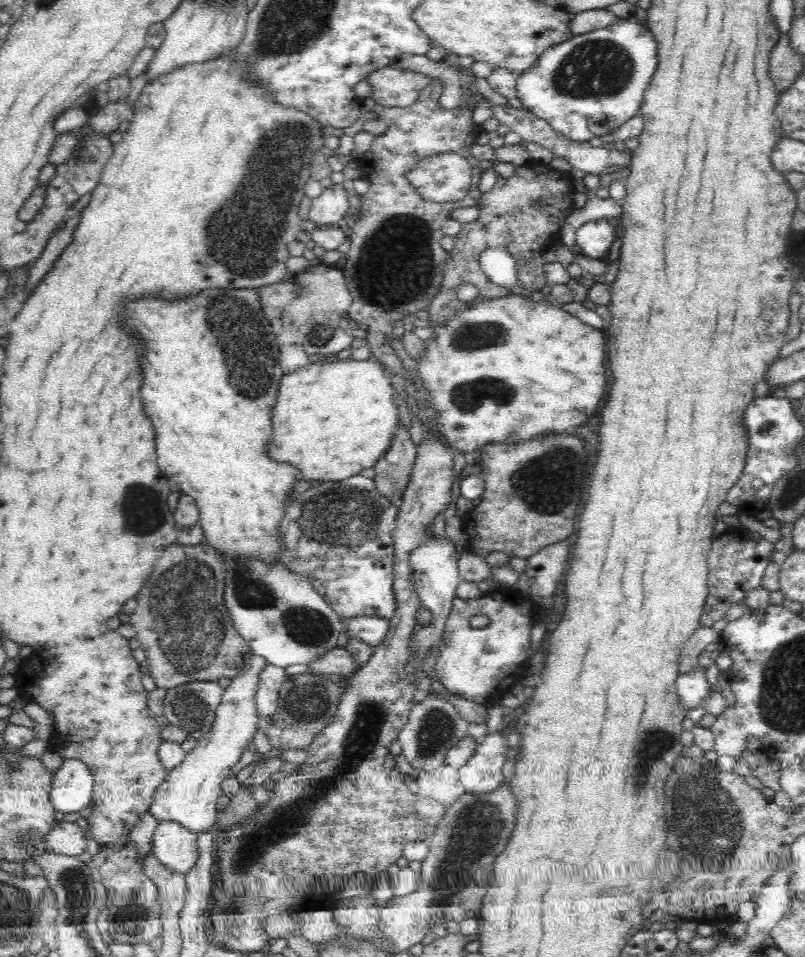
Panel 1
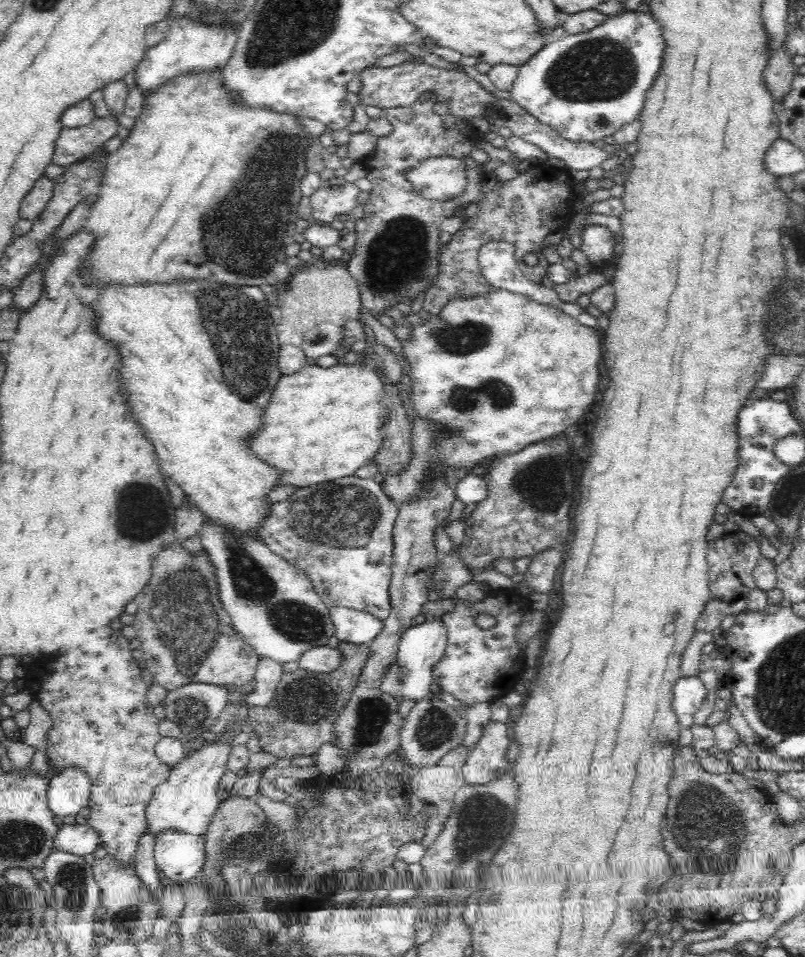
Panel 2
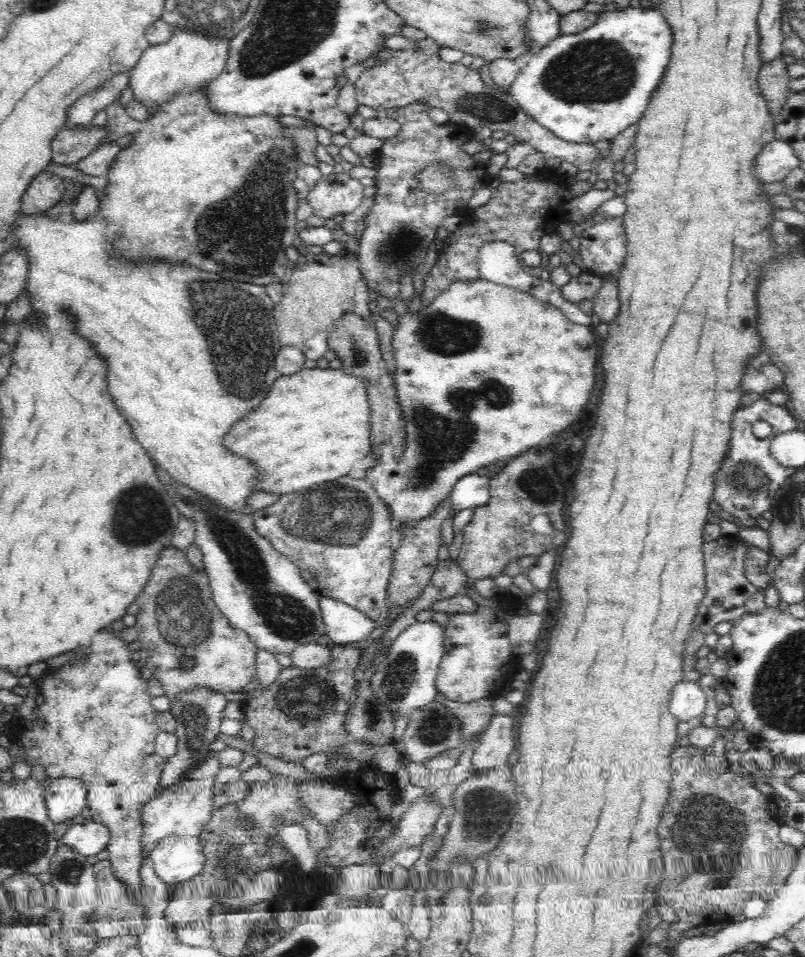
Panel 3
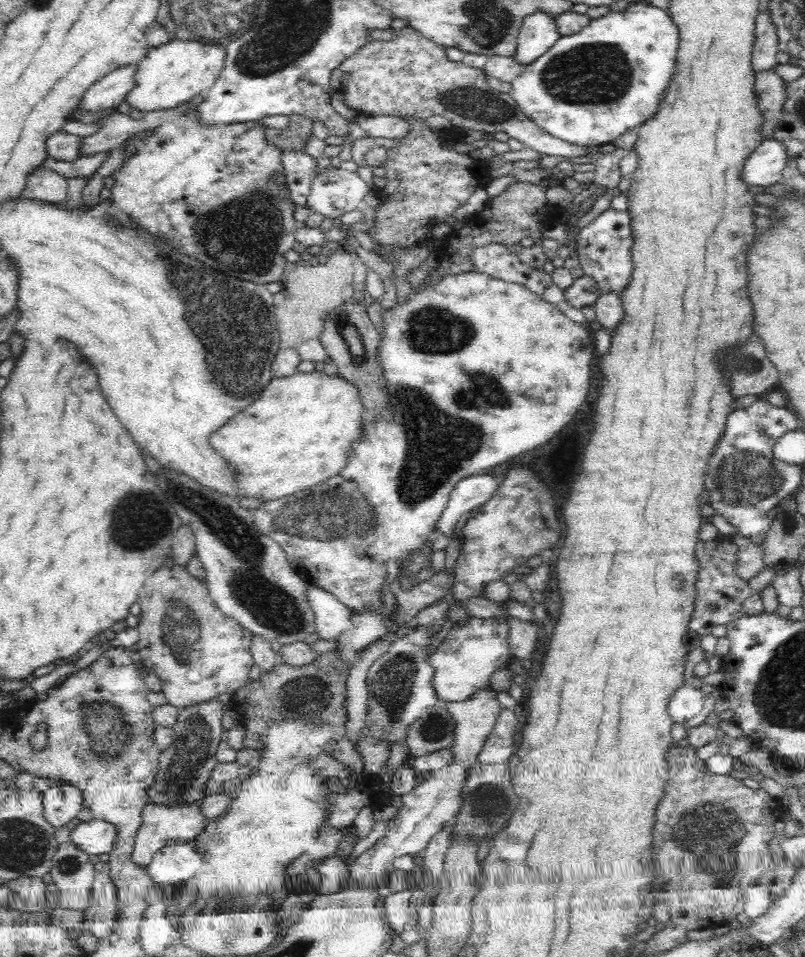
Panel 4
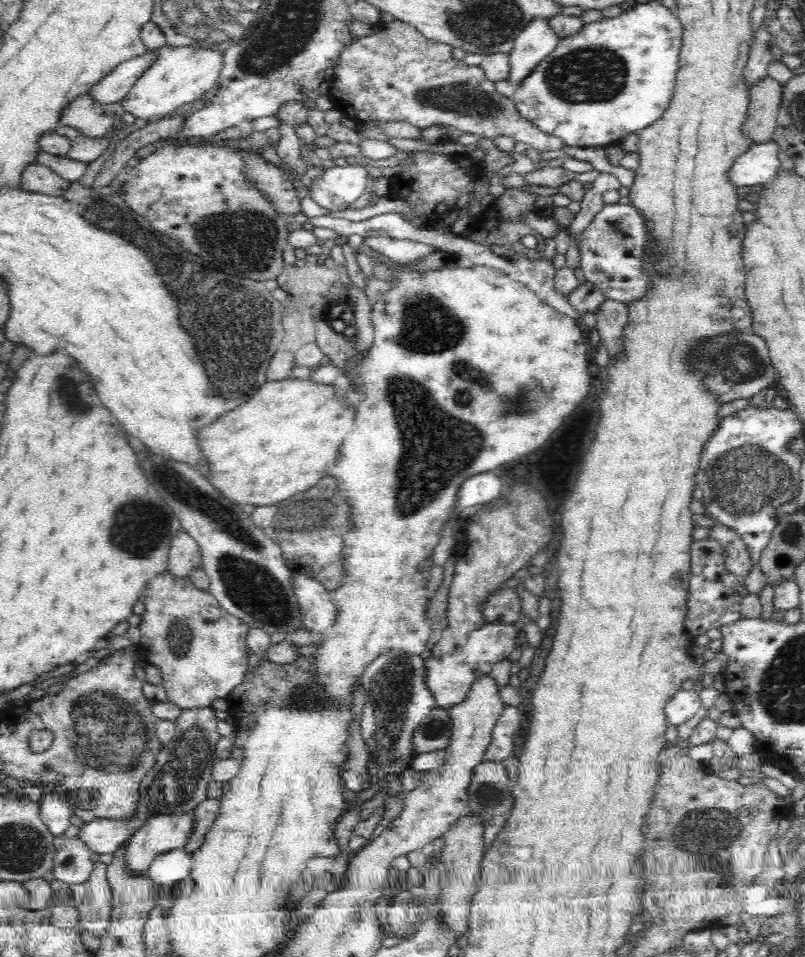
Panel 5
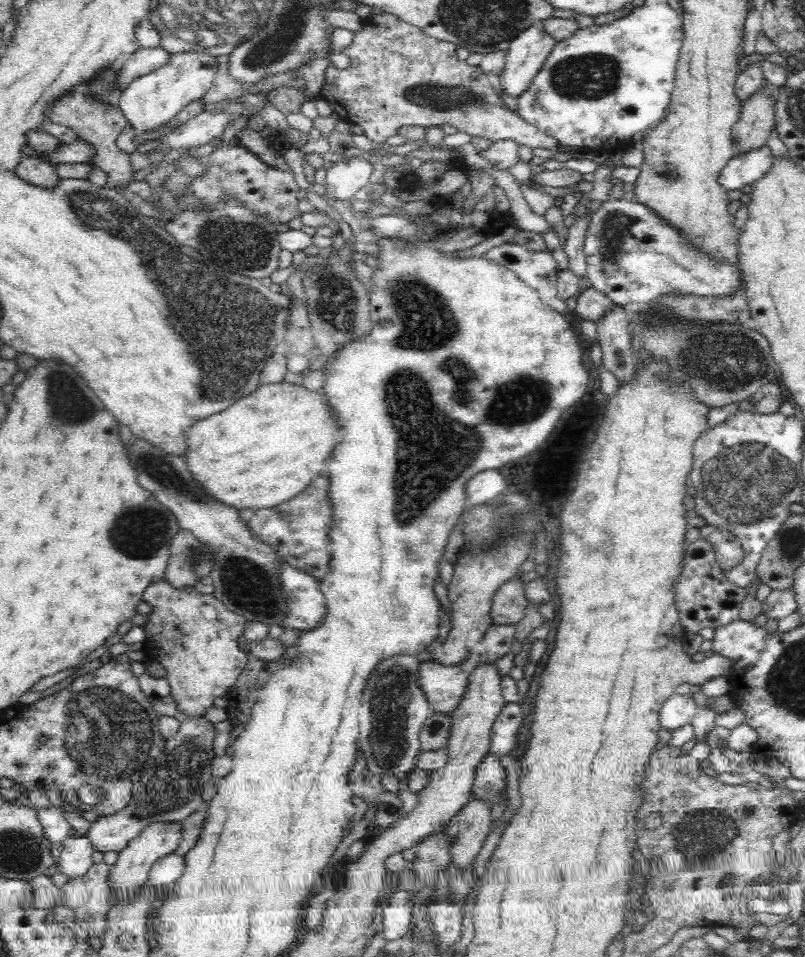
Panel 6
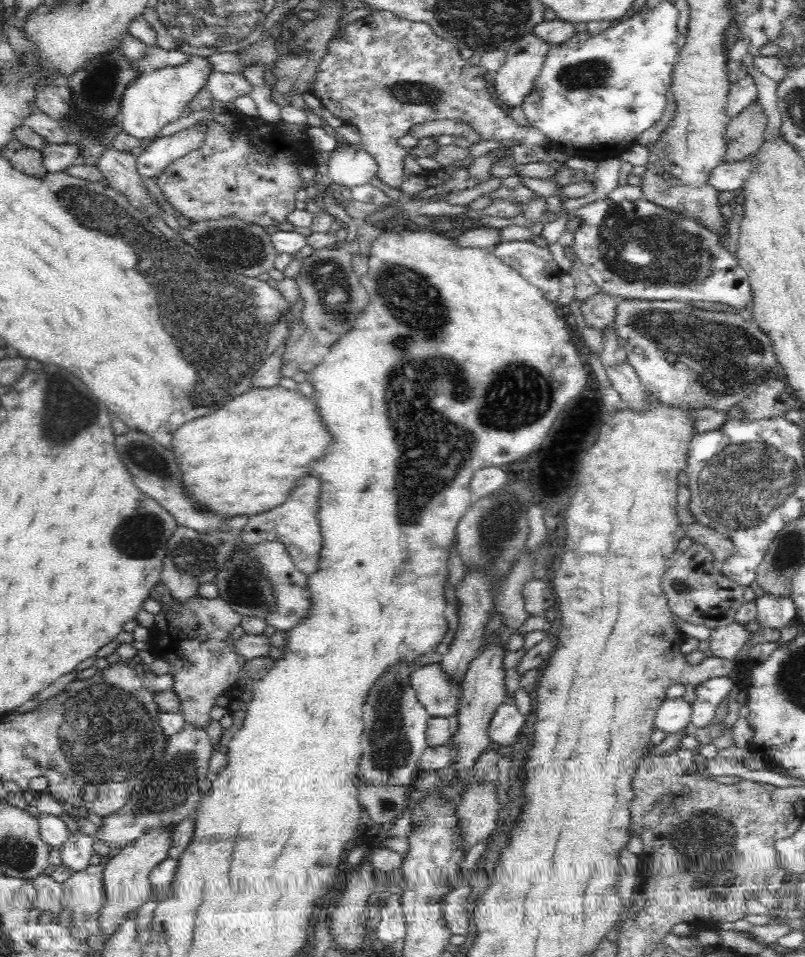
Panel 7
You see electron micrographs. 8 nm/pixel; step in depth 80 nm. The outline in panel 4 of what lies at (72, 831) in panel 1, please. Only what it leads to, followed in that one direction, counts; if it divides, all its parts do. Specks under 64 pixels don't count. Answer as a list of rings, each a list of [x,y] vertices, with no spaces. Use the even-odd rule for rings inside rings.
[[[98,819],[82,821],[71,825],[69,840],[88,856],[108,854],[117,840],[117,827]]]

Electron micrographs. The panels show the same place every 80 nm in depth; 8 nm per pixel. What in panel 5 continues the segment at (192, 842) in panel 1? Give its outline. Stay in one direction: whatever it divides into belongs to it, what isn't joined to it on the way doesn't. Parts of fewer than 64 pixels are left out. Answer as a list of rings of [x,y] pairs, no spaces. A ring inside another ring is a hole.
[[[184,846],[168,850],[166,853],[158,854],[154,858],[149,870],[148,877],[155,886],[175,887],[178,882],[186,880],[191,874],[191,853],[186,852]]]

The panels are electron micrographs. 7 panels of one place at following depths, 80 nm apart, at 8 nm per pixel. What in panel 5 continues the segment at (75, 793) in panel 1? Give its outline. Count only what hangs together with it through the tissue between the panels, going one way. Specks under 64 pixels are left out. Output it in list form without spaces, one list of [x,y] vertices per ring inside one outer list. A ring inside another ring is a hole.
[[[51,790],[40,800],[40,816],[44,824],[54,836],[64,832],[72,832],[70,817],[73,815],[73,806],[67,798],[61,797],[61,791]]]

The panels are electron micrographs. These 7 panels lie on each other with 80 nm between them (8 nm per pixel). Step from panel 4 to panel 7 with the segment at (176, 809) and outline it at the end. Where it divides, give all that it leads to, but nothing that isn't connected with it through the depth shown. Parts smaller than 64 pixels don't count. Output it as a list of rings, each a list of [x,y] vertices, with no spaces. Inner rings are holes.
[[[154,826],[146,830],[140,838],[130,842],[127,847],[121,848],[119,853],[106,861],[106,870],[103,874],[104,889],[106,889],[106,902],[99,914],[100,929],[102,929],[102,939],[104,936],[114,934],[117,927],[122,923],[127,915],[140,909],[149,900],[151,895],[151,885],[149,875],[162,860],[169,856],[173,845],[173,829],[159,828]]]

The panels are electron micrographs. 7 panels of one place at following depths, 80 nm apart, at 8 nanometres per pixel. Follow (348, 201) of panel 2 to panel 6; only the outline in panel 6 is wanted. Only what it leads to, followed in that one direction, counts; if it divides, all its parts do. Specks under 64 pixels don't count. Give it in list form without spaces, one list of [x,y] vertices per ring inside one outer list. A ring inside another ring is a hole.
[[[352,157],[350,162],[337,162],[327,170],[323,197],[332,206],[338,200],[351,201],[361,189],[370,185],[368,180],[374,167],[365,159],[356,157]]]

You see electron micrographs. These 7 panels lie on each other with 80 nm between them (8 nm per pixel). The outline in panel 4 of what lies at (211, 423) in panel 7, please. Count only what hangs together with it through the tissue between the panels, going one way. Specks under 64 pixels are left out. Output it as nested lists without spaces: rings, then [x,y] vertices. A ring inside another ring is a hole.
[[[317,369],[311,372],[297,370],[290,376],[272,379],[269,386],[262,388],[254,403],[230,418],[230,422],[224,423],[208,439],[211,449],[214,448],[219,457],[230,464],[228,468],[238,472],[239,497],[278,500],[339,475],[338,470],[346,466],[350,442],[354,442],[358,430],[362,430],[364,408],[358,392],[356,385],[344,381],[339,374],[327,375]]]

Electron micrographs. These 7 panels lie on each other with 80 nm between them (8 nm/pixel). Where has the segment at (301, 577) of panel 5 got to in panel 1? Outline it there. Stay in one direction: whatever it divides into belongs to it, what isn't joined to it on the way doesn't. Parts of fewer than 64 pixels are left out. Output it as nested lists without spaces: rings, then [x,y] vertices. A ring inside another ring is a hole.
[[[362,615],[344,619],[343,626],[346,626],[350,639],[359,638],[375,649],[386,638],[390,623],[383,618]]]

